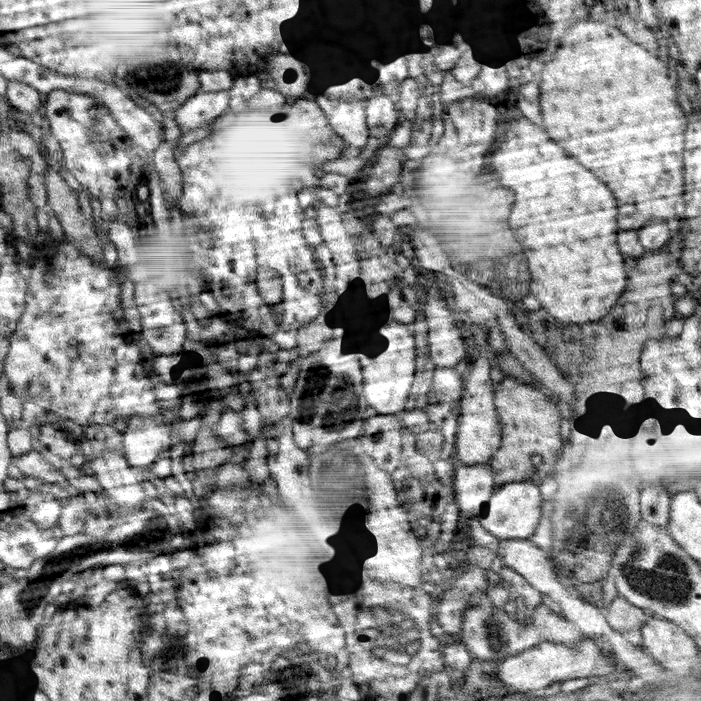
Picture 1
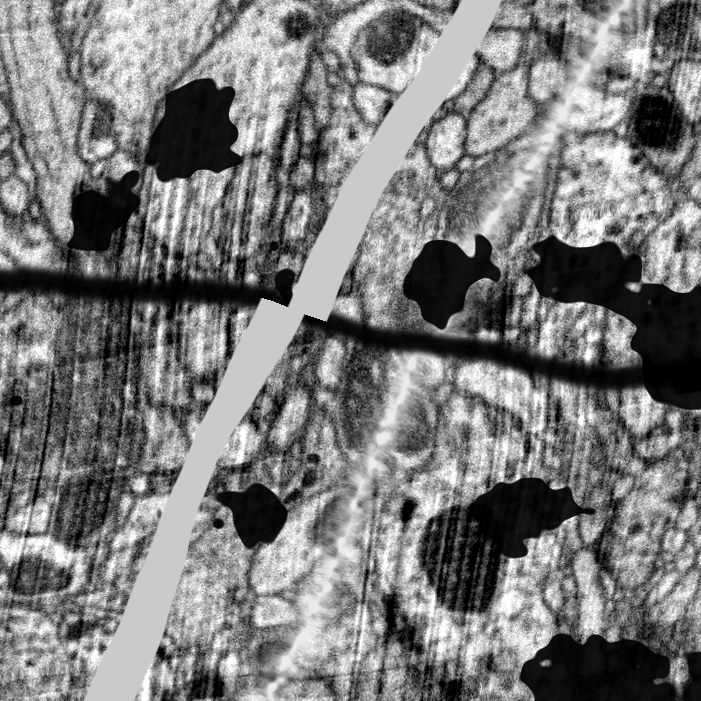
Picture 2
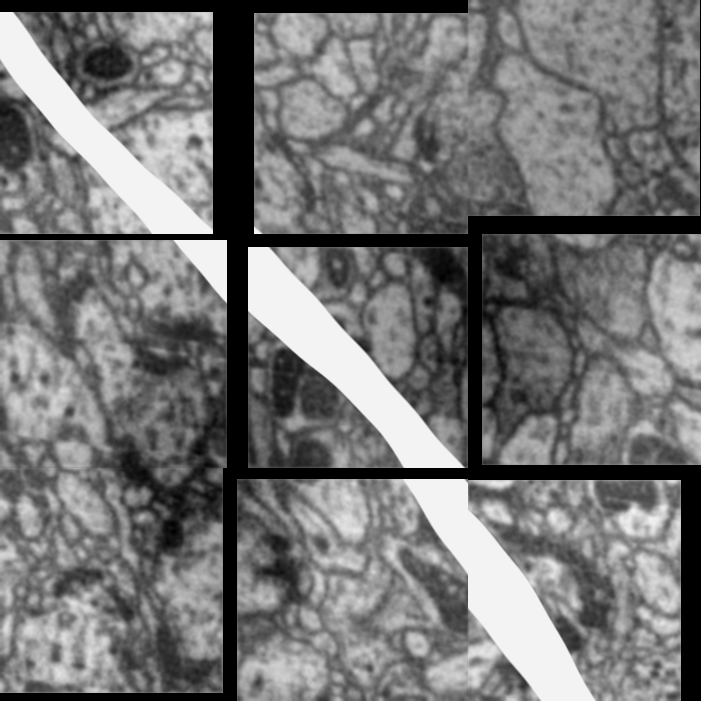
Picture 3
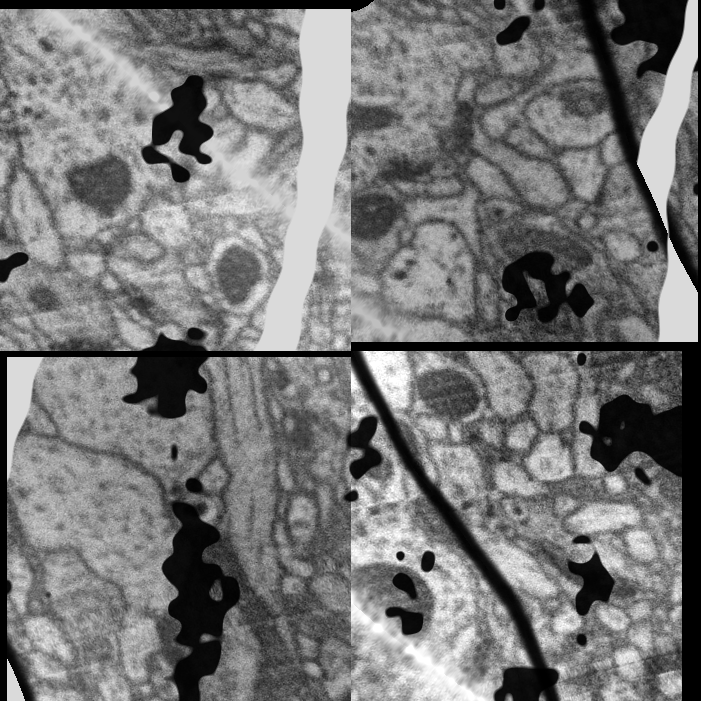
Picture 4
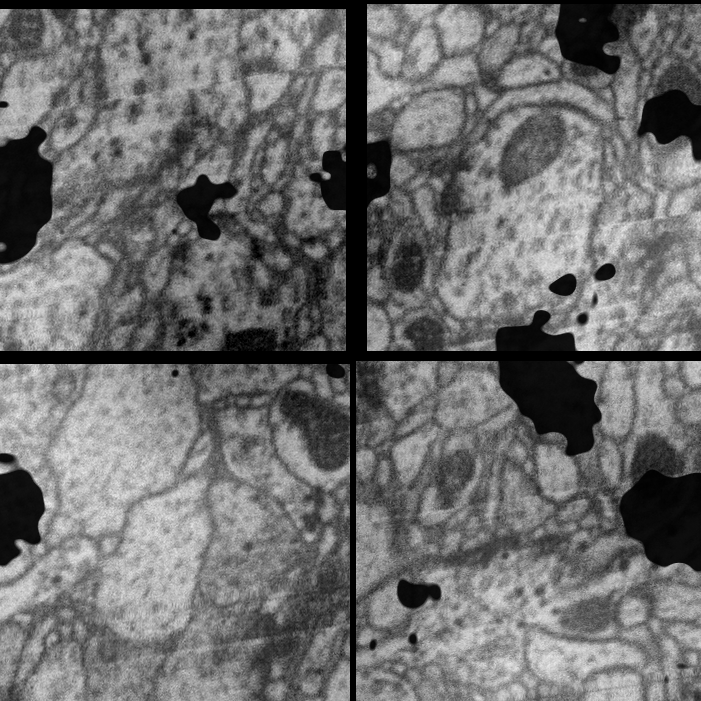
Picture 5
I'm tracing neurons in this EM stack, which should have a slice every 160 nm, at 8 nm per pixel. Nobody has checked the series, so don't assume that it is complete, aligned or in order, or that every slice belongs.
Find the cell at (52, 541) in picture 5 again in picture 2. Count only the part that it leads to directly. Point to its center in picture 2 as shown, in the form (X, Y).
(149, 28)

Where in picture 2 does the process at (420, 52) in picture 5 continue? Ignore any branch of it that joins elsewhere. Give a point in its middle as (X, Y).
(444, 144)

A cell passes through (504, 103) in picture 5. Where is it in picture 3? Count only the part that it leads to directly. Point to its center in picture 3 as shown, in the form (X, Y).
(121, 105)

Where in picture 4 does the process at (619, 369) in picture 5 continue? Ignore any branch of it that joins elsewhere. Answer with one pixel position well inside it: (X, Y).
(509, 387)

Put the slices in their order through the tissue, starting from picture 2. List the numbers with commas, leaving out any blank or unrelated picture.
2, 4, 1, 3, 5

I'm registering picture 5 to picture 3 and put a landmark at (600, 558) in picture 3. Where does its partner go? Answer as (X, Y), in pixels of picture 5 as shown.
(450, 568)

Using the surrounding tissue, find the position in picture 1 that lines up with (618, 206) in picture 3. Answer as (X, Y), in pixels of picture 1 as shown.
(633, 305)

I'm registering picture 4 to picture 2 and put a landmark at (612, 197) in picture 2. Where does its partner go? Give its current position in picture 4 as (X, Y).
(420, 288)

